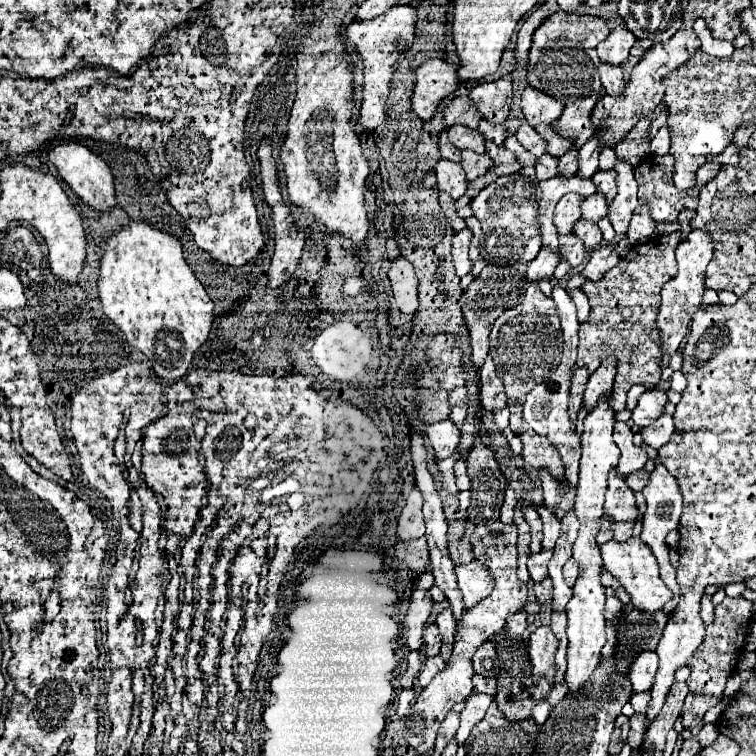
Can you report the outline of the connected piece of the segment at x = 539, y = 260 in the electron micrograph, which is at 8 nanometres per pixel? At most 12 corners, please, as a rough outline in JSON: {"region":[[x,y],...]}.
{"region":[[542,248],[528,264],[528,280],[540,282],[554,274],[560,258]]}

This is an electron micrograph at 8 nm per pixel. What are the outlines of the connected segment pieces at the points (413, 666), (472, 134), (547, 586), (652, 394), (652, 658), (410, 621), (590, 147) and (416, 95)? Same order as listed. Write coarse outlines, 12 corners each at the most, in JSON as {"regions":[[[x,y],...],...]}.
{"regions":[[[410,651],[410,670],[406,670],[408,686],[412,688],[413,680],[419,675],[422,668],[419,651]],[[450,126],[450,142],[460,150],[484,154],[484,138],[476,128]],[[550,578],[536,582],[532,588],[538,602],[550,602]],[[662,390],[644,392],[632,410],[636,426],[652,424],[668,398]],[[652,650],[636,654],[630,662],[634,692],[650,690],[658,668]],[[414,590],[406,612],[406,644],[420,650],[432,610],[428,590]],[[592,136],[578,150],[580,178],[592,178],[598,170],[602,146]],[[438,58],[414,70],[412,110],[430,120],[458,88],[458,66]]]}

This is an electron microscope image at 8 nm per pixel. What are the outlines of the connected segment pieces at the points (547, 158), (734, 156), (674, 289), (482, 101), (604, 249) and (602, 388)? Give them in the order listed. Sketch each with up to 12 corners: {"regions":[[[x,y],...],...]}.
{"regions":[[[544,154],[536,162],[536,178],[554,178],[558,158]],[[730,144],[708,162],[738,166],[738,146]],[[692,230],[658,308],[660,350],[672,356],[702,308],[712,240]],[[512,76],[482,82],[470,102],[492,124],[510,112]],[[600,246],[580,274],[598,282],[618,264],[612,246]],[[608,358],[590,376],[584,408],[590,412],[614,384],[616,360]]]}

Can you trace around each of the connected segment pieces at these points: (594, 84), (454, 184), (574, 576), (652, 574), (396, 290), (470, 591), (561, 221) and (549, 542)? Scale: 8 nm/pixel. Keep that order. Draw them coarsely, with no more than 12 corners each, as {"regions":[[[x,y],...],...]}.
{"regions":[[[562,10],[532,34],[526,84],[562,104],[598,92],[600,16]],[[442,158],[434,170],[438,190],[458,200],[466,192],[460,164]],[[570,558],[564,564],[564,580],[572,588],[580,578],[580,564]],[[640,538],[602,544],[604,568],[634,608],[658,612],[672,598]],[[402,256],[392,262],[388,278],[400,312],[418,308],[418,280]],[[478,560],[456,566],[464,608],[494,586]],[[566,194],[556,204],[554,226],[570,234],[580,220],[582,196]],[[538,506],[544,524],[542,546],[552,550],[560,520],[546,506]]]}

